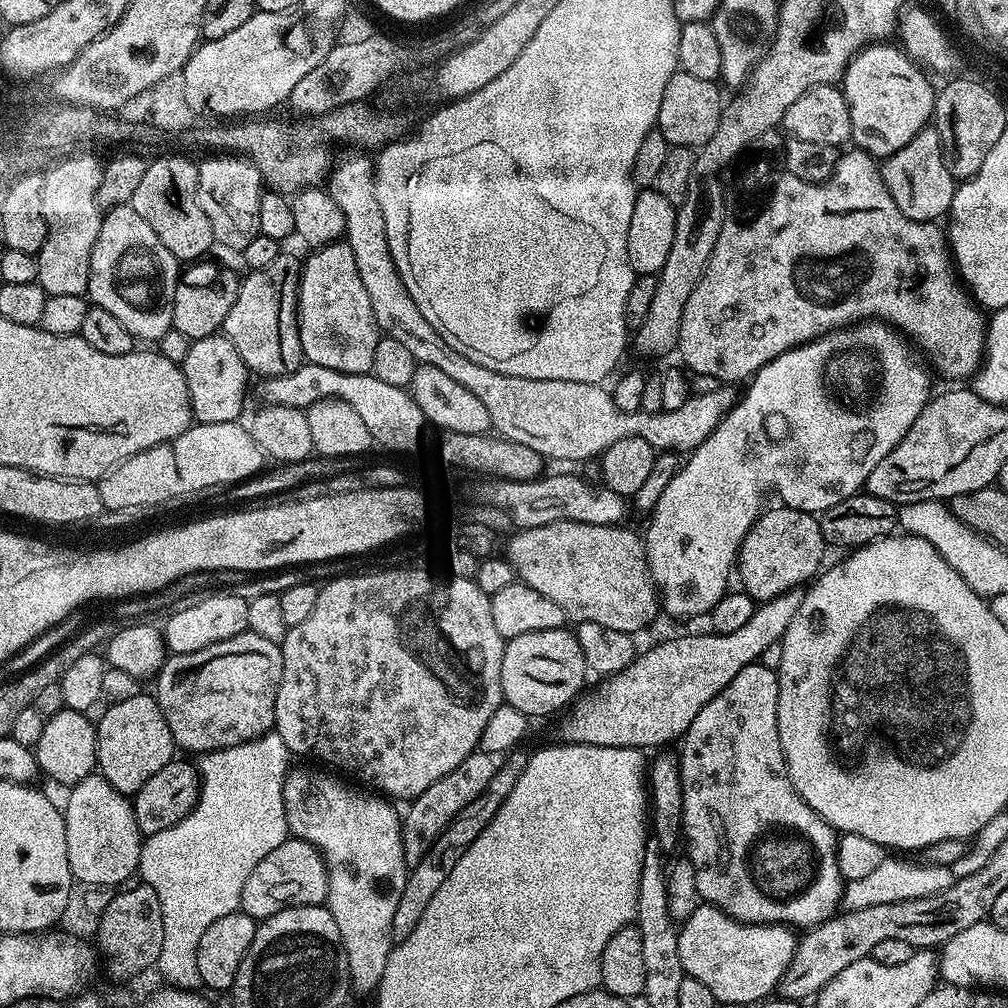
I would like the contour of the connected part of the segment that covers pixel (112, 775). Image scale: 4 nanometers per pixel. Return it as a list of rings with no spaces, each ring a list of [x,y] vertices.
[[[141,694],[117,700],[107,705],[96,726],[96,766],[99,775],[114,786],[114,790],[135,794],[174,758],[177,746],[172,741],[170,726],[158,706],[155,695]]]

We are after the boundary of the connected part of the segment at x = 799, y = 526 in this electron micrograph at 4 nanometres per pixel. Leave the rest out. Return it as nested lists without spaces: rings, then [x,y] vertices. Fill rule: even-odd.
[[[783,506],[770,508],[761,511],[754,526],[746,534],[738,557],[738,580],[740,576],[744,583],[741,584],[743,591],[757,602],[773,600],[784,592],[807,585],[825,563],[826,541],[820,521],[813,513]]]

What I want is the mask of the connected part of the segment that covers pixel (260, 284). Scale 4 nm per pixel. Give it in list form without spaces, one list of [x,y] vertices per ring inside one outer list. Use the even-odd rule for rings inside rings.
[[[282,254],[270,262],[270,266],[262,266],[262,270],[248,272],[240,281],[238,298],[234,298],[234,306],[230,306],[230,314],[226,314],[226,322],[222,329],[223,336],[238,350],[242,362],[249,373],[257,377],[285,376],[298,370],[304,360],[304,351],[300,345],[300,331],[296,325],[296,295],[300,289],[301,261],[288,254]]]

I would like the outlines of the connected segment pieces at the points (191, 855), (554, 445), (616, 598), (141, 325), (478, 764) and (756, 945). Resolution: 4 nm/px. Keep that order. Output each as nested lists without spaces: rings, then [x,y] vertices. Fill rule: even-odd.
[[[274,730],[238,746],[203,753],[198,763],[200,797],[196,799],[192,812],[174,826],[147,837],[141,843],[138,876],[143,883],[152,887],[154,894],[158,894],[158,902],[162,906],[164,941],[158,969],[171,987],[185,990],[201,987],[198,942],[202,942],[206,926],[218,922],[218,918],[226,914],[240,911],[242,886],[246,886],[250,870],[254,870],[254,866],[258,866],[258,862],[262,862],[270,850],[282,846],[282,842],[289,839],[284,805],[284,777],[290,771],[288,759],[290,753],[286,742],[282,742]]]
[[[344,156],[340,161],[331,165],[326,177],[326,190],[334,202],[338,202],[338,210],[344,215],[343,239],[354,250],[354,266],[358,266],[358,275],[362,277],[362,286],[366,286],[366,295],[370,297],[370,306],[374,309],[374,318],[381,333],[394,342],[402,342],[410,354],[414,354],[417,365],[429,364],[442,374],[454,378],[454,382],[466,386],[482,406],[490,413],[492,428],[506,440],[513,440],[522,446],[530,446],[530,450],[538,450],[538,454],[545,458],[553,456],[556,460],[588,460],[591,456],[599,457],[607,448],[614,446],[622,438],[641,436],[650,442],[657,450],[675,450],[680,454],[691,453],[697,448],[722,422],[722,418],[732,409],[738,399],[738,392],[732,386],[716,386],[709,392],[689,395],[678,410],[669,412],[650,412],[643,410],[628,410],[620,412],[621,405],[613,398],[611,391],[604,384],[587,384],[586,382],[562,382],[561,380],[539,380],[538,378],[518,378],[514,374],[498,374],[498,370],[490,370],[486,366],[478,366],[468,358],[458,354],[444,339],[422,318],[418,306],[408,296],[402,278],[396,272],[394,260],[386,242],[386,224],[382,222],[382,208],[378,206],[376,197],[376,181],[374,179],[374,164],[364,156]]]
[[[563,520],[562,522],[554,522],[546,526],[538,526],[537,528],[522,528],[515,533],[517,536],[512,541],[507,541],[506,559],[512,565],[512,569],[516,571],[517,577],[523,583],[530,585],[534,590],[538,590],[538,594],[546,594],[546,598],[550,598],[554,602],[558,602],[558,606],[562,606],[565,617],[572,622],[598,622],[598,626],[610,626],[610,630],[622,630],[639,634],[648,623],[656,616],[656,608],[658,612],[658,593],[656,585],[652,582],[652,575],[648,573],[648,551],[644,549],[644,542],[641,533],[638,531],[631,532],[628,526],[590,526],[586,522],[574,522],[573,520]]]
[[[131,206],[109,207],[103,213],[98,242],[90,258],[90,282],[87,295],[95,307],[110,310],[137,341],[158,342],[172,328],[174,290],[182,268],[158,242],[158,234],[150,230],[150,222]]]
[[[479,750],[471,752],[460,765],[450,770],[450,774],[446,774],[446,778],[438,778],[438,782],[434,782],[430,790],[422,790],[422,794],[418,794],[415,800],[407,805],[408,813],[403,813],[400,829],[404,861],[408,865],[417,864],[430,845],[440,837],[442,830],[446,830],[446,826],[458,814],[458,810],[474,802],[474,798],[478,798],[478,794],[482,794],[482,790],[490,786],[490,778],[494,778],[497,767],[498,760],[493,753]]]
[[[707,902],[701,903],[700,907],[694,910],[694,914],[690,918],[686,918],[679,925],[678,931],[680,933],[680,937],[678,938],[678,958],[682,958],[684,974],[698,978],[698,982],[704,983],[714,994],[714,998],[718,1002],[742,1002],[746,1006],[752,1006],[752,1004],[756,1003],[756,1005],[759,1005],[761,1002],[769,999],[779,989],[782,974],[786,974],[786,968],[790,966],[790,960],[794,958],[794,950],[796,949],[796,941],[798,939],[797,933],[787,924],[744,924],[742,921],[726,915],[716,905]]]

